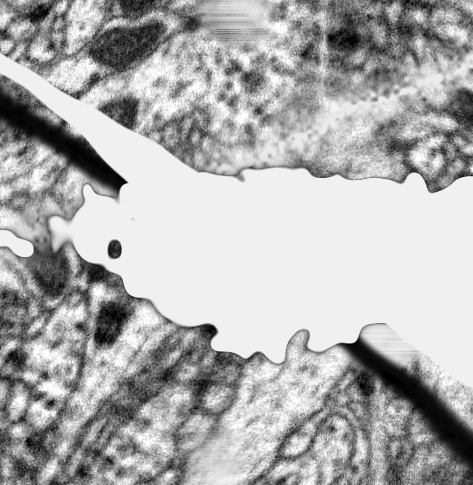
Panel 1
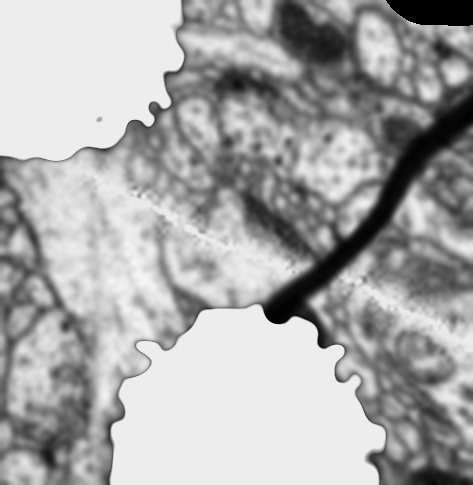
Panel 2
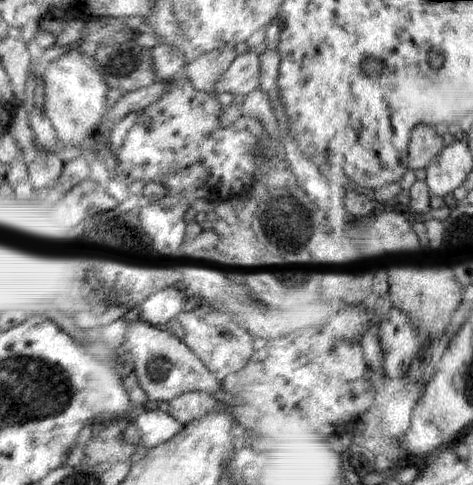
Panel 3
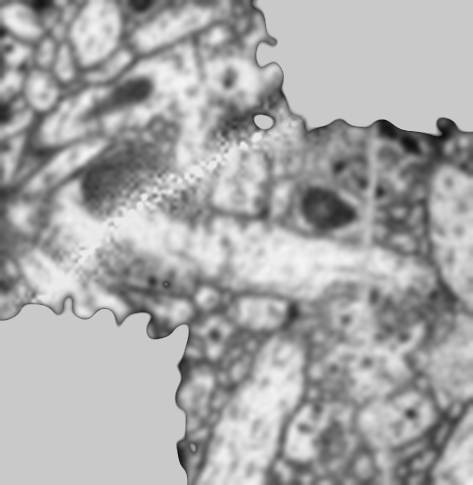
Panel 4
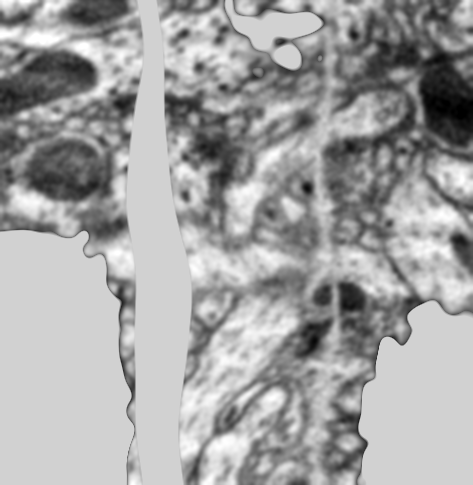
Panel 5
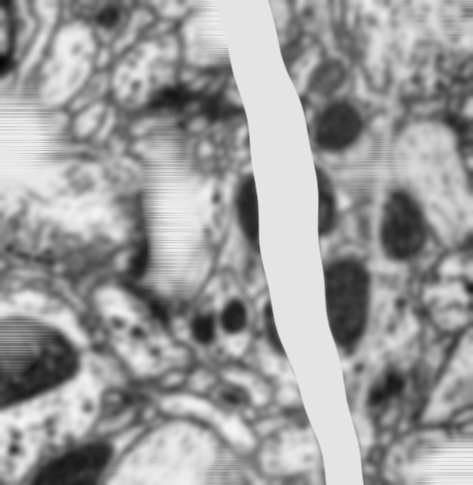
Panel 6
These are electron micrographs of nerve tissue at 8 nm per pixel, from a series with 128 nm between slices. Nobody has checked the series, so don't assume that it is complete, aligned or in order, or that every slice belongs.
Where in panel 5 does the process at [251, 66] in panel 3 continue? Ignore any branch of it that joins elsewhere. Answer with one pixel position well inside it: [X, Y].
[65, 15]

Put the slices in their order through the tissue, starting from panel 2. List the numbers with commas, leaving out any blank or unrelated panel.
2, 1, 5, 4, 3, 6

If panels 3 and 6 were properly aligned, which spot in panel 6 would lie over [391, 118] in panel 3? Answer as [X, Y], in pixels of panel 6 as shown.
[448, 28]

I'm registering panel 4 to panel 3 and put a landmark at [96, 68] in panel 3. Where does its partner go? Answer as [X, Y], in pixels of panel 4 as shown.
[111, 23]

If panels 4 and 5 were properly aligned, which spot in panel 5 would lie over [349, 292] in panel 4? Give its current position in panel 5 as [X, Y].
[320, 294]

